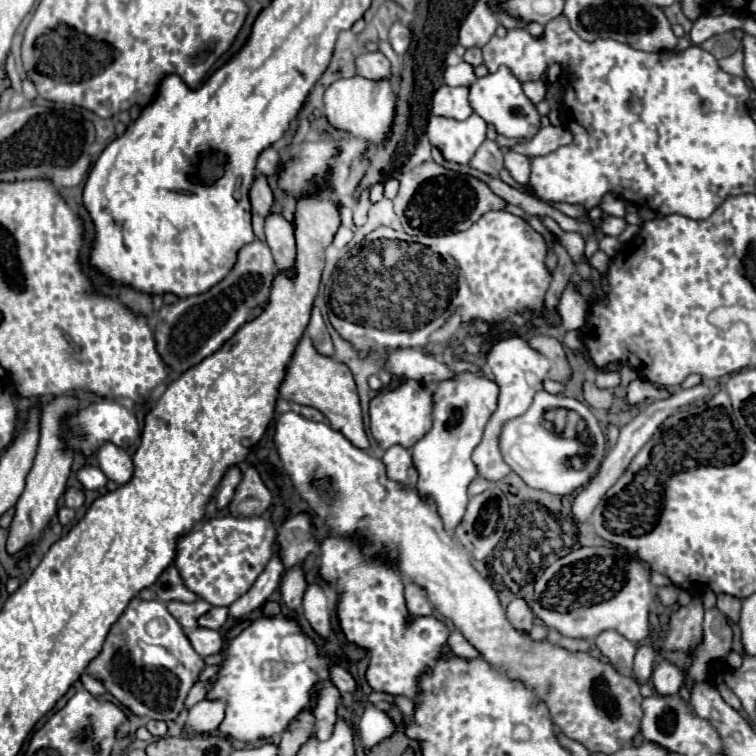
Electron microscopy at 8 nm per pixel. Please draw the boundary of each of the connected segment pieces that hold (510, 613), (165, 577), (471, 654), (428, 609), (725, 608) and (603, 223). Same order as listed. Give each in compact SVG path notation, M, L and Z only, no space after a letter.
M512 600L506 608L506 618L510 620L510 624L520 630L520 632L530 632L532 630L532 620L534 620L534 614L532 610L528 608L528 604L524 600Z
M170 564L162 574L160 578L156 580L156 594L162 602L172 602L172 600L178 600L178 602L194 602L198 600L198 596L194 592L190 592L182 578L178 576L178 570L174 564Z
M454 630L450 636L448 636L448 648L450 648L450 652L454 654L454 656L458 656L458 658L466 658L466 660L470 660L470 658L478 658L480 656L480 652L458 632L458 630Z
M406 584L406 608L408 608L408 620L414 620L418 616L430 616L434 612L432 604L426 600L426 592L418 588L416 584Z
M718 594L718 604L716 604L732 622L738 622L740 618L740 608L742 608L742 600L728 596L728 594Z
M604 214L600 218L600 224L598 224L598 230L606 236L620 236L620 232L626 228L626 220L624 218L616 218L616 216L608 216Z

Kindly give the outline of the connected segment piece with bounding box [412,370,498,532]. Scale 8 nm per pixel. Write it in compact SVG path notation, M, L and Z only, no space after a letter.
M460 372L450 380L444 380L434 390L432 408L432 428L416 442L412 448L414 466L418 470L416 490L422 498L432 498L438 516L446 530L454 530L468 504L468 484L476 478L476 468L472 462L472 450L480 444L486 422L496 410L498 384L484 372Z

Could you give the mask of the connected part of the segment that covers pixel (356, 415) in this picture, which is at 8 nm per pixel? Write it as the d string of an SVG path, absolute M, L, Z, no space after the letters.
M308 334L300 338L292 354L292 360L286 366L286 376L280 386L280 396L294 404L308 404L312 408L318 408L328 418L332 428L340 430L354 446L368 448L368 438L366 438L364 424L362 424L356 384L354 384L354 378L350 376L350 370L332 358L318 356L318 352L314 352L314 346Z

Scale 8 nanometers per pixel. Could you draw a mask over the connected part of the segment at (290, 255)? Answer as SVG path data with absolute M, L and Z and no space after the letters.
M270 214L266 218L264 226L266 234L266 244L272 250L272 256L276 260L278 272L286 276L294 276L294 260L296 260L296 244L294 244L294 228L290 222L286 222L284 216L280 214Z

